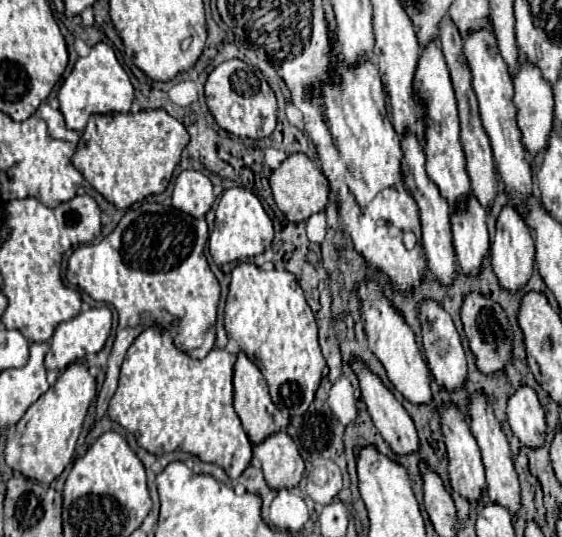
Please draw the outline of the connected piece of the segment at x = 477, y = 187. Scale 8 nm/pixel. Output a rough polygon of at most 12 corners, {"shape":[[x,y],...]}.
{"shape":[[450,16],[438,32],[460,116],[466,172],[478,202],[496,196],[488,134],[480,124],[462,36]]}

